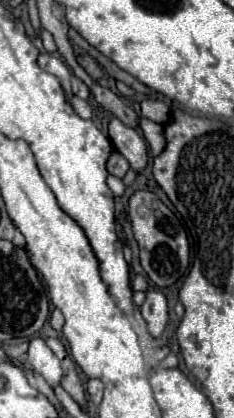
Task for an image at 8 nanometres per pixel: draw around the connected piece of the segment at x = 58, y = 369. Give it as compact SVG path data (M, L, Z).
M32 338L30 348L28 348L28 362L34 372L42 374L44 380L54 388L60 384L62 378L62 366L56 354L46 346L42 338Z

